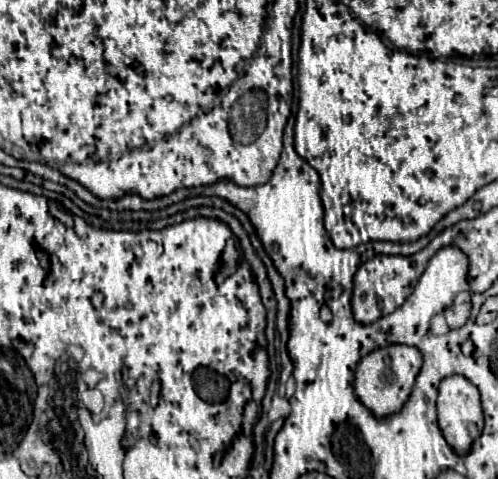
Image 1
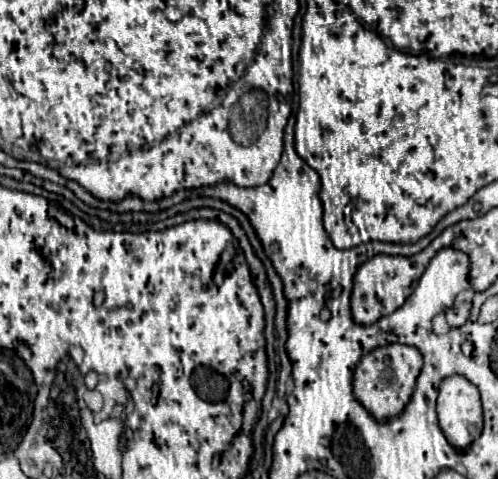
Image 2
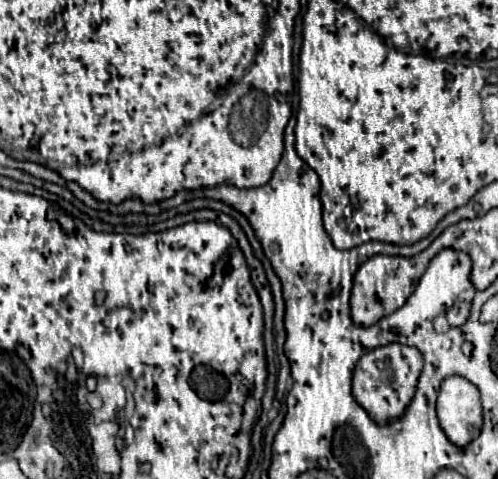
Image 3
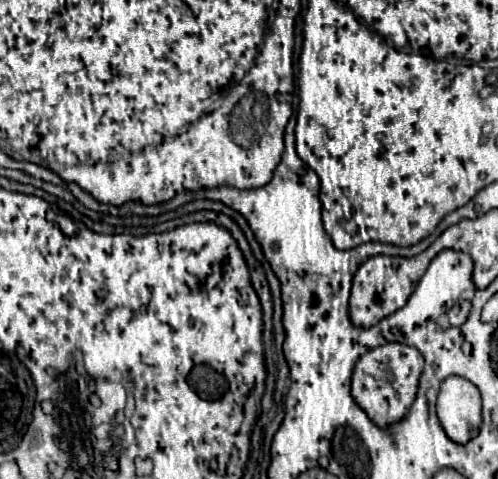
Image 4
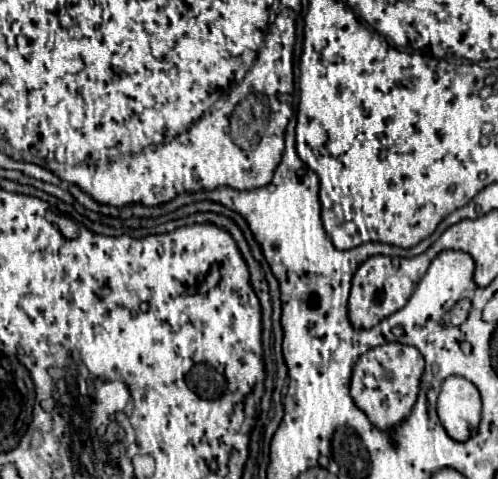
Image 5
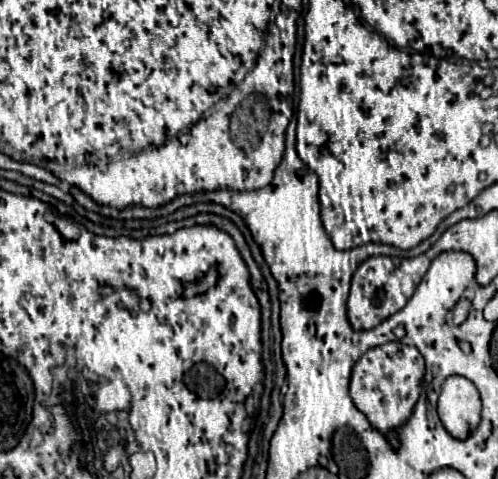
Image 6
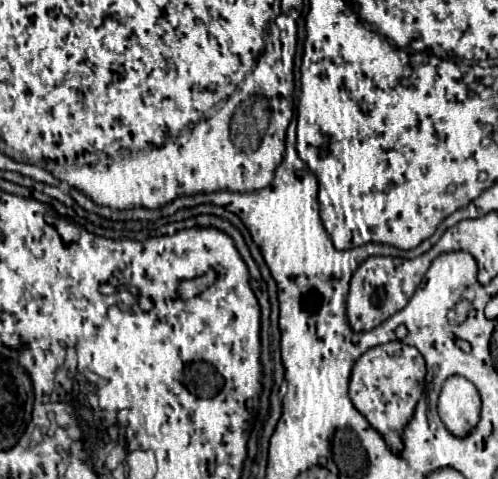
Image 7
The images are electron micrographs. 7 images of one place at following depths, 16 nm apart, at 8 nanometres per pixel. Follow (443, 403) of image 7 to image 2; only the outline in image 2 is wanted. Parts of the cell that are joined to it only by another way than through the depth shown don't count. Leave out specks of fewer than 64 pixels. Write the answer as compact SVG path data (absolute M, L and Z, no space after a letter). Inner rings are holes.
M448 376L448 378L444 378L442 384L440 384L436 410L438 410L440 428L442 428L444 436L446 436L446 440L458 452L466 452L466 448L472 444L472 440L482 430L482 404L480 404L478 388L470 380L466 380L464 376Z

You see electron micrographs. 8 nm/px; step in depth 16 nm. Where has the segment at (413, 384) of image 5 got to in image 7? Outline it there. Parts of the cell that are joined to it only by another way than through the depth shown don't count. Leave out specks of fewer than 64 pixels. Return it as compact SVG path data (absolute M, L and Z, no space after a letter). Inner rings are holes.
M388 342L364 352L352 368L350 376L350 398L354 406L366 416L366 420L376 428L386 444L398 452L402 448L400 434L410 422L414 408L422 396L426 366L422 354L404 342Z

